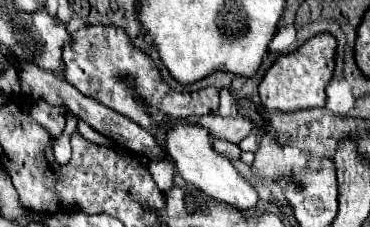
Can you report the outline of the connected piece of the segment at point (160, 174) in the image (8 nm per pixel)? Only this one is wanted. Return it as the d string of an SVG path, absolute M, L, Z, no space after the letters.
M173 160L169 162L149 162L149 172L155 180L155 184L159 186L161 192L167 192L173 188L173 176L175 176L175 170L173 170Z

